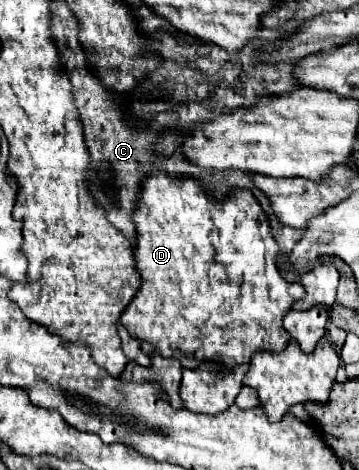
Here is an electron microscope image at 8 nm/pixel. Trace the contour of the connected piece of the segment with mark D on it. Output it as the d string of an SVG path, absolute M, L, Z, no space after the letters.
M150 171L138 191L138 201L136 201L136 209L132 213L132 221L136 227L136 245L134 245L134 261L136 261L136 271L140 273L140 289L138 293L132 297L130 305L122 311L120 315L120 323L128 329L130 337L138 339L142 343L142 349L150 355L150 353L160 353L162 357L168 359L176 359L180 361L182 367L194 369L198 363L202 361L220 361L224 363L226 369L234 369L242 363L248 363L254 351L266 349L266 351L282 351L288 341L290 335L284 331L282 327L282 317L284 313L288 313L294 305L294 301L304 297L304 287L299 282L288 282L276 269L276 257L278 257L278 243L272 237L270 225L268 225L268 215L264 213L262 205L258 203L258 199L252 195L250 189L240 189L236 187L228 197L224 199L216 199L210 197L206 187L190 177L172 177L166 171Z

